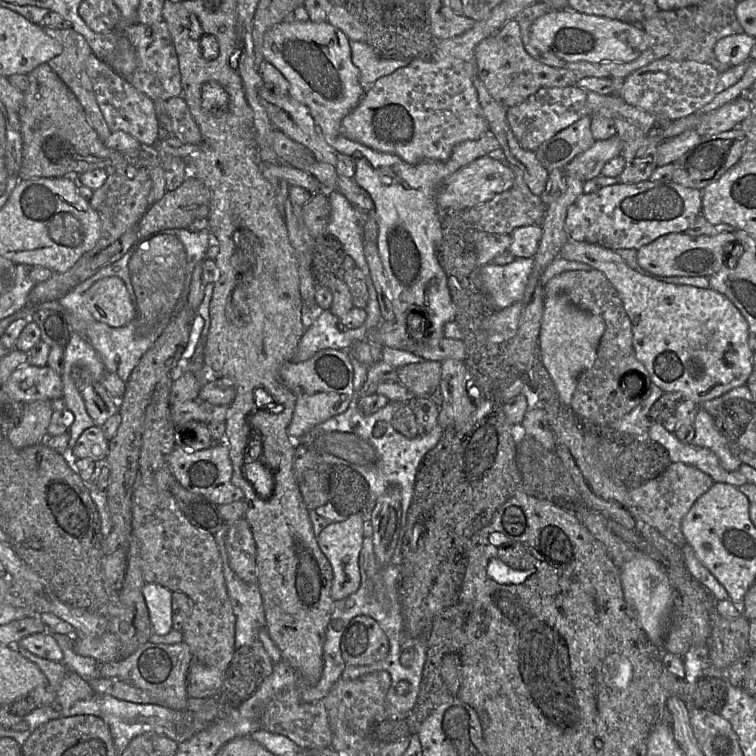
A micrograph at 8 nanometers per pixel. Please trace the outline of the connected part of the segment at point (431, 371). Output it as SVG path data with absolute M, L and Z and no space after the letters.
M423 361L397 368L399 382L415 397L429 397L440 386L441 362Z

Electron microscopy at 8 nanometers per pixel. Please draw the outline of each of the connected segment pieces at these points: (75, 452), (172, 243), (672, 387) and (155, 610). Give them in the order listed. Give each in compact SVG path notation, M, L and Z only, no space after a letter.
M93 426L85 430L71 450L72 460L89 459L96 464L103 464L109 451L109 441L101 427Z
M164 229L142 240L138 240L120 259L100 268L91 277L87 290L98 280L116 276L123 280L129 296L135 307L135 317L122 327L111 327L97 320L91 322L85 329L85 335L108 372L116 374L123 381L127 381L132 370L141 357L154 344L170 320L187 304L190 292L191 276L195 266L207 257L207 250L212 243L208 229L191 232L188 229Z
M568 239L559 257L586 263L601 271L612 283L631 321L635 356L648 371L651 381L664 392L681 393L684 400L702 405L746 384L752 372L753 356L749 347L749 327L744 316L726 296L711 288L672 284L644 276L632 269L616 251L599 244Z
M145 583L142 587L154 634L168 634L172 628L172 592L166 587Z

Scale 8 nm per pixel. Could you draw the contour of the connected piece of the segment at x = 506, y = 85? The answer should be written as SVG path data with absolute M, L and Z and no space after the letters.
M516 19L507 22L495 34L485 38L475 47L477 78L481 80L491 97L505 108L516 106L535 94L541 88L576 86L578 76L565 68L555 68L543 64L530 56L523 46L520 26Z

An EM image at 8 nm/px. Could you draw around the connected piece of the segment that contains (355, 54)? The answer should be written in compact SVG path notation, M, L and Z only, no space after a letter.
M350 39L349 45L352 63L360 71L360 82L365 91L370 89L379 78L407 66L412 60L382 58L366 42Z

